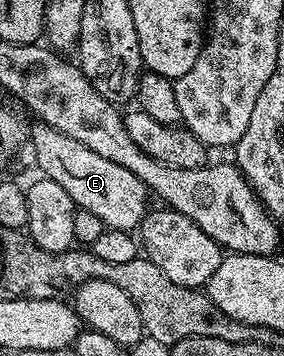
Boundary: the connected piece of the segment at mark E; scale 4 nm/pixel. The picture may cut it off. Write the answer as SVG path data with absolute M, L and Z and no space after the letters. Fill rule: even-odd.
M44 124L32 127L32 146L33 158L41 169L40 173L62 186L77 209L99 216L99 220L103 220L110 230L133 232L140 227L150 209L151 194L139 176L127 172L127 168L119 168L119 164L99 156L99 152L91 152L87 144L79 144L79 140L71 140L71 136L63 136L63 132Z

